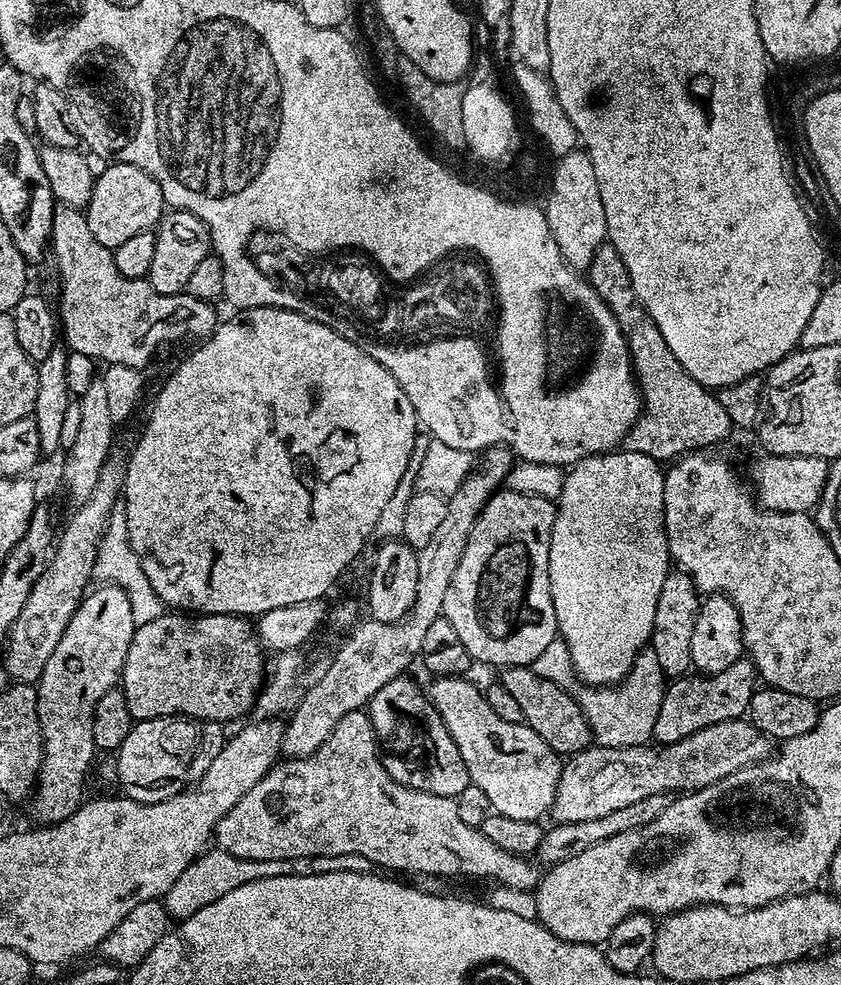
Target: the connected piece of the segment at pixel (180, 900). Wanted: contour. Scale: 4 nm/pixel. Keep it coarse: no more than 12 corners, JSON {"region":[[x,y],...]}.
{"region":[[205,851],[162,903],[173,921],[198,914],[230,890],[291,876],[291,860]]}

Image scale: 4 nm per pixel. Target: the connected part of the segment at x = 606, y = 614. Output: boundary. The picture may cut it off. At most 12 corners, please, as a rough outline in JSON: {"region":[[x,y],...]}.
{"region":[[661,461],[567,469],[550,598],[572,671],[615,686],[670,571]]}

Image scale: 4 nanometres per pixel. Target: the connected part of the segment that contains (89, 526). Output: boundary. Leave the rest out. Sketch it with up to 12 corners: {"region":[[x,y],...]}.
{"region":[[123,459],[59,533],[9,631],[2,667],[39,681],[93,583]]}

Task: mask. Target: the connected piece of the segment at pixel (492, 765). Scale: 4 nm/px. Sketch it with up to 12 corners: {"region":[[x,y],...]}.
{"region":[[464,676],[427,685],[472,783],[506,818],[549,815],[562,757]]}

